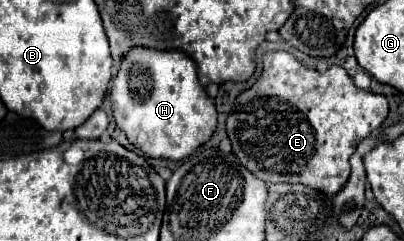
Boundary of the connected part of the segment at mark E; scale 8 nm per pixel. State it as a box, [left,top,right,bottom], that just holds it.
[227,52,387,196]

